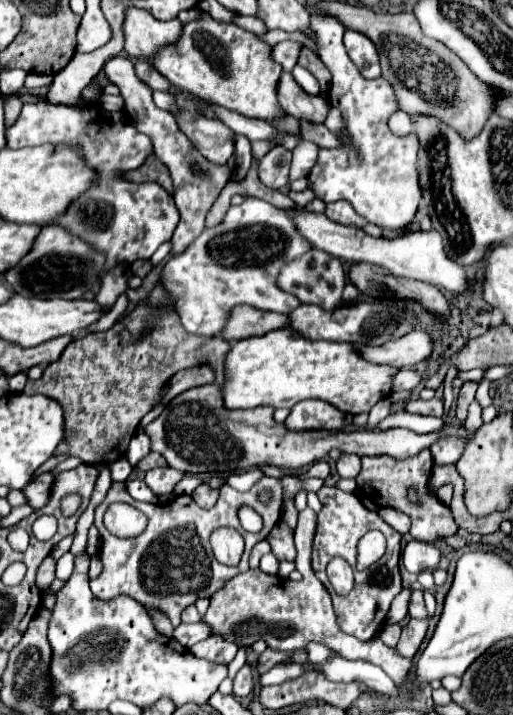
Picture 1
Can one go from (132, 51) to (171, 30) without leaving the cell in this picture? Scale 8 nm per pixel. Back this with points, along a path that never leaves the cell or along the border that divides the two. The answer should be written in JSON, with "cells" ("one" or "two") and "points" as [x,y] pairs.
{"cells":"one","points":[[137,33]]}

